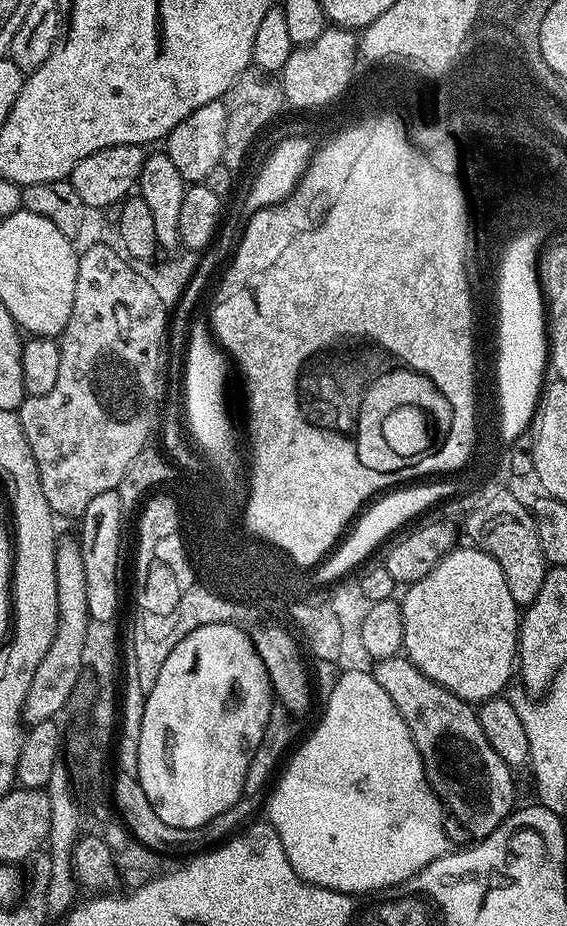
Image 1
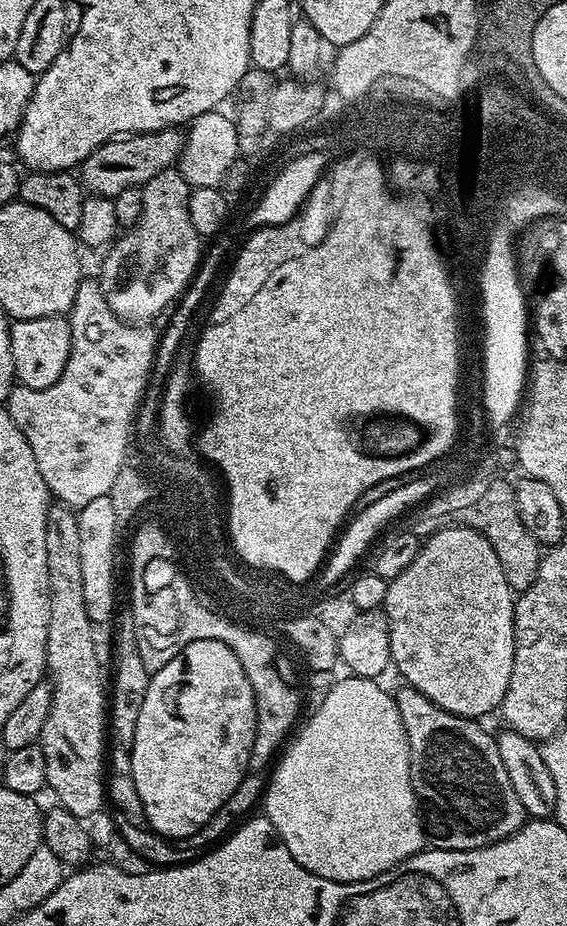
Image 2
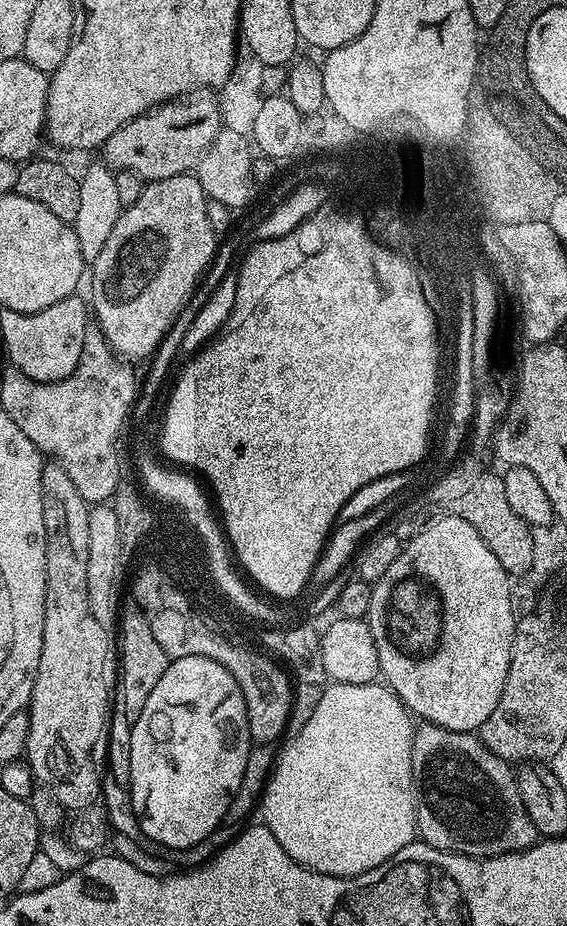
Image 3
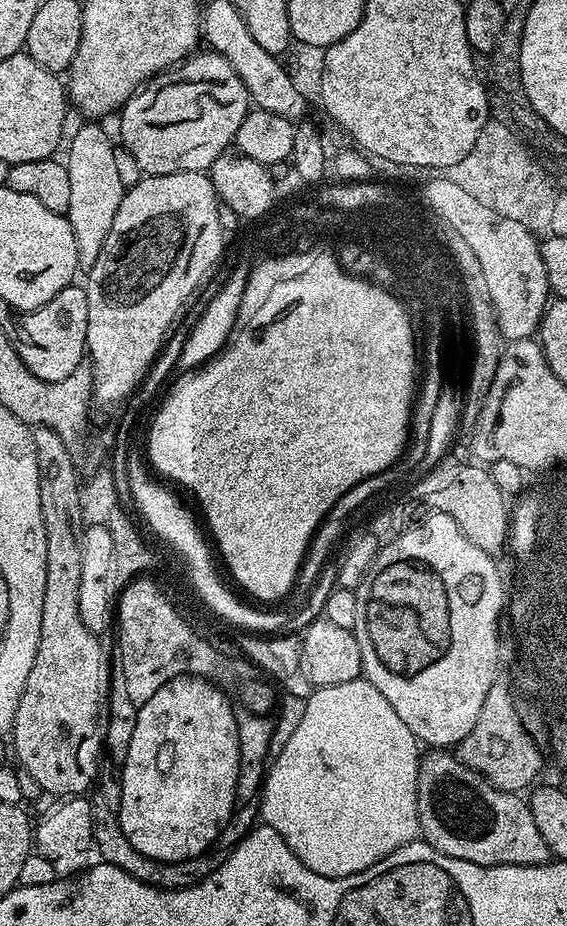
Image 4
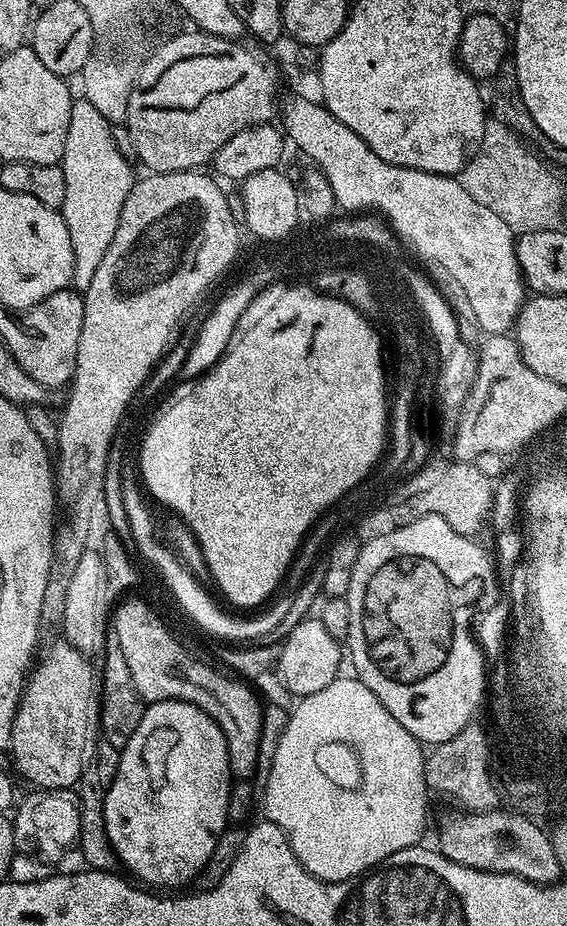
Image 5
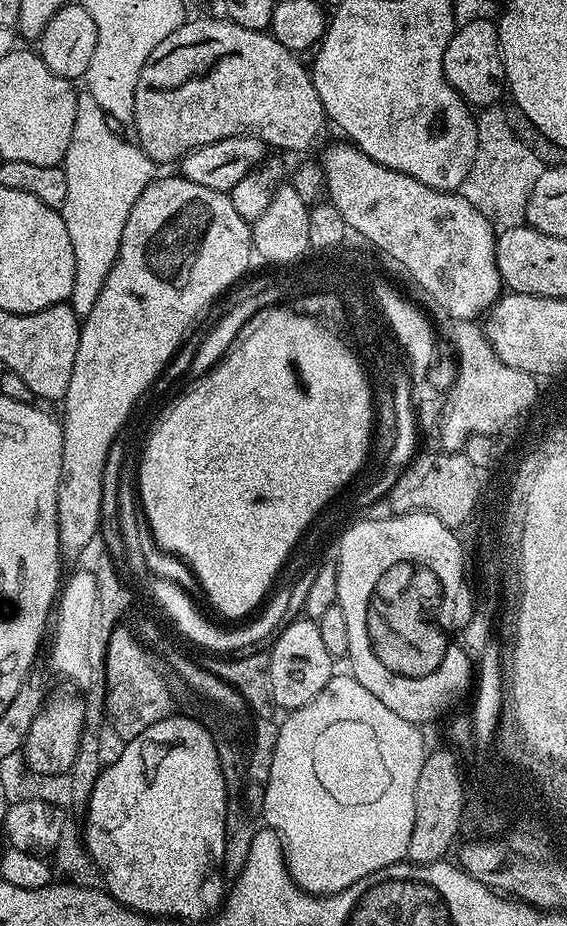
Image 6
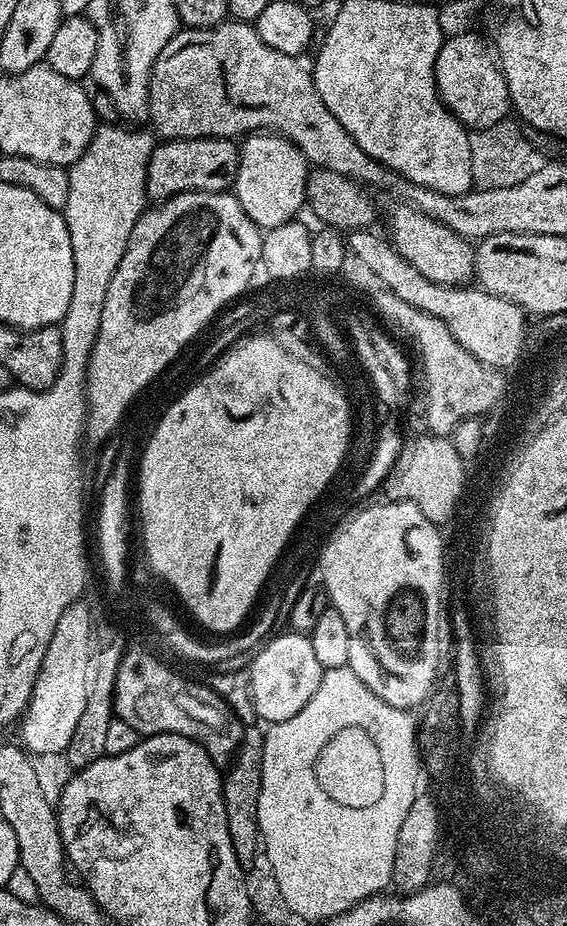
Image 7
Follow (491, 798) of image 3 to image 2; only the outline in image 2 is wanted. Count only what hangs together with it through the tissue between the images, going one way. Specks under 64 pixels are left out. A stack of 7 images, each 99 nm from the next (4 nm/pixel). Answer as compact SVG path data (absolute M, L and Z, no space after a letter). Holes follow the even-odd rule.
M407 686L395 689L394 699L408 739L412 788L426 805L435 847L465 852L490 846L526 823L522 802L518 802L498 755L496 736L488 733L479 719L450 714L430 702L426 694Z

